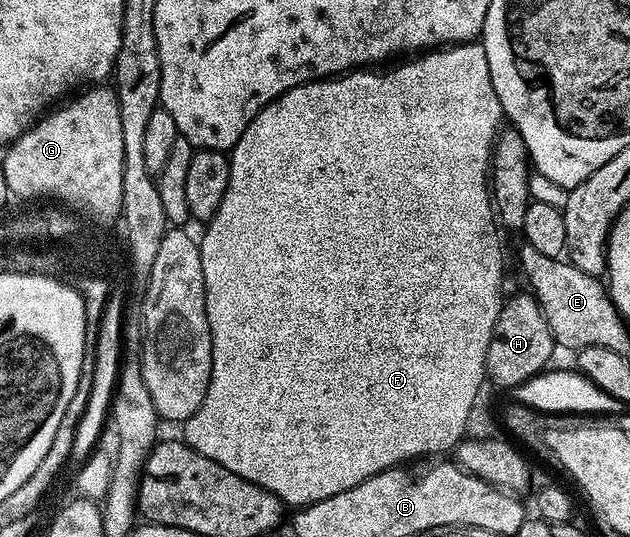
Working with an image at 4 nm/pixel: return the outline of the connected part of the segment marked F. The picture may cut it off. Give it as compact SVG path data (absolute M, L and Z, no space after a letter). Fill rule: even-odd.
M473 41L473 42L471 42L471 43L457 43L457 44L455 44L455 45L445 45L445 46L443 46L443 47L441 47L441 48L439 48L439 49L433 49L433 50L430 50L430 51L426 51L426 52L423 52L423 53L420 53L420 54L417 54L417 55L416 55L416 56L415 56L415 57L408 57L408 58L405 58L405 59L404 59L404 60L403 60L403 61L400 61L400 62L397 62L397 63L400 63L400 64L398 64L398 65L397 65L397 67L392 67L392 66L389 66L389 67L388 67L388 68L387 68L387 69L357 69L357 70L355 70L355 71L349 71L349 72L347 72L347 73L345 73L345 74L342 74L342 75L338 75L338 76L335 76L335 77L329 77L329 78L327 78L327 79L314 79L314 80L312 80L312 82L310 82L310 83L303 83L303 84L302 84L302 85L298 85L298 86L297 86L297 87L295 87L295 88L294 88L294 89L290 89L290 90L289 90L289 91L287 91L287 92L286 92L286 93L282 93L282 94L281 94L281 95L280 95L280 96L279 96L279 97L277 97L277 99L276 99L276 100L274 100L274 101L273 101L273 102L272 102L272 103L267 103L267 104L266 104L266 105L265 105L265 107L264 107L264 108L262 108L262 110L261 110L261 111L260 111L260 112L259 112L259 113L258 113L258 117L254 117L254 121L250 121L250 125L249 125L249 126L248 126L248 128L247 128L247 129L246 129L246 133L242 133L242 137L241 137L241 138L240 138L240 139L239 139L239 141L237 141L237 142L236 142L236 145L235 145L235 147L233 147L233 148L232 148L232 150L231 150L231 152L230 152L230 181L229 181L229 182L228 182L228 184L227 184L227 185L226 185L226 197L222 197L222 205L218 205L218 209L217 209L217 210L216 210L216 212L215 212L215 213L214 213L214 217L213 217L213 218L212 218L212 219L210 219L210 220L207 220L207 223L206 223L206 226L205 226L205 227L208 227L208 228L206 228L206 229L205 229L205 231L204 231L204 236L202 236L202 237L201 237L201 236L199 236L199 239L198 239L198 242L199 242L199 244L200 244L200 256L201 256L201 257L202 257L202 273L203 273L203 274L204 274L204 296L205 296L205 297L206 297L206 313L207 313L207 314L208 314L208 324L209 324L209 325L210 325L210 333L211 333L211 334L212 334L212 357L213 357L213 365L212 365L212 376L211 376L211 377L210 377L210 379L209 379L209 387L208 387L208 391L207 391L207 393L206 393L206 394L205 394L205 399L204 399L204 400L203 400L203 401L202 401L202 403L201 403L201 407L200 407L200 408L198 408L198 410L197 410L197 411L196 411L196 412L194 412L194 413L193 413L193 415L192 415L192 416L190 416L190 417L189 417L189 419L187 419L187 420L185 420L185 421L184 421L184 422L183 422L183 423L182 423L182 429L184 429L184 435L182 435L182 439L183 439L183 442L185 442L185 443L187 443L187 444L188 444L188 446L189 446L189 447L193 447L193 448L194 448L194 450L196 450L196 451L197 451L197 452L198 452L198 453L202 453L202 457L210 457L210 461L218 461L218 465L222 465L222 466L223 466L223 467L225 467L225 468L226 468L226 469L230 469L230 473L238 473L238 477L242 477L242 478L243 478L243 479L245 479L245 480L246 480L246 481L250 481L250 482L251 482L251 483L253 483L253 484L254 484L254 485L258 485L258 486L259 486L259 487L261 487L261 488L262 488L262 489L266 489L266 490L267 490L267 491L269 491L269 492L270 492L270 493L274 493L274 494L275 494L275 495L276 495L276 496L278 496L278 498L279 498L279 499L281 499L281 501L282 501L282 502L284 502L284 504L286 504L286 505L291 505L291 506L292 506L292 503L293 503L293 505L294 505L294 506L293 506L293 508L296 508L296 509L299 509L299 508L301 508L301 507L306 507L306 506L308 506L308 504L310 504L310 503L317 503L317 502L318 502L318 501L322 501L322 500L323 500L323 499L329 499L329 498L330 498L330 497L334 497L334 496L335 496L335 495L337 495L337 494L338 494L338 493L342 493L342 492L343 492L343 491L345 491L345 490L346 490L346 489L350 489L350 488L351 488L351 487L353 487L353 486L354 486L354 485L358 485L358 484L359 484L359 483L361 483L361 482L362 482L362 481L366 481L366 480L367 480L367 479L369 479L369 478L370 478L370 477L374 477L374 476L375 476L375 475L377 475L377 474L378 474L378 473L382 473L382 472L383 472L383 471L389 471L389 469L391 469L391 468L392 468L392 467L399 467L399 466L401 466L401 465L404 465L404 464L407 464L407 462L406 462L406 461L407 461L407 459L412 459L412 458L414 458L414 457L415 457L415 455L432 455L432 454L434 454L434 453L435 453L435 451L448 451L448 452L451 452L451 451L452 451L452 450L453 450L453 448L455 448L455 446L456 446L456 444L457 444L457 443L459 443L459 442L460 442L460 440L461 440L461 439L463 439L463 438L465 438L465 435L466 435L466 434L465 434L465 432L464 432L464 431L465 431L465 429L466 429L466 421L467 421L467 418L468 418L468 416L469 416L469 412L470 412L470 405L472 405L472 404L473 404L473 400L474 400L474 395L475 395L475 394L476 394L476 392L477 392L477 391L478 391L478 387L479 387L479 386L480 386L480 385L482 385L482 384L483 384L483 383L485 383L485 381L486 381L486 372L485 372L485 370L484 370L484 362L485 362L485 361L486 361L486 349L487 349L487 348L488 348L488 346L489 346L489 345L490 345L490 337L491 337L491 336L492 336L492 330L493 330L493 329L494 329L494 325L495 325L495 324L496 324L496 322L497 322L497 321L498 321L498 317L499 317L499 316L500 316L500 308L501 308L501 306L502 306L502 298L501 298L501 299L500 299L500 294L502 294L502 293L503 293L503 291L504 291L504 255L503 255L503 253L502 253L502 252L500 252L500 235L499 235L499 233L500 233L500 234L501 234L501 232L500 232L500 231L499 231L499 230L498 230L498 227L497 227L497 224L496 224L496 223L495 223L495 222L494 222L494 208L493 208L493 205L492 205L492 196L491 196L491 194L490 194L490 160L491 160L491 158L492 158L492 145L493 145L493 143L495 143L495 141L496 141L496 136L497 136L497 134L498 134L498 132L499 132L499 131L500 131L500 130L501 130L501 127L502 127L502 120L503 120L503 119L504 119L504 110L503 110L503 109L502 109L502 105L501 105L501 104L500 104L500 102L499 102L499 101L498 101L498 93L494 93L494 85L493 85L493 84L492 84L492 82L491 82L491 81L490 81L490 65L486 65L486 53L485 53L485 52L484 52L484 45L483 45L483 42L480 42L480 41Z

